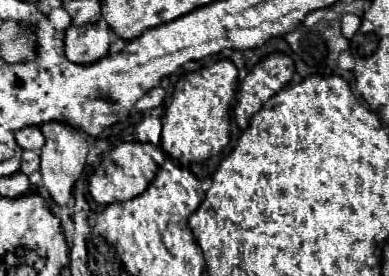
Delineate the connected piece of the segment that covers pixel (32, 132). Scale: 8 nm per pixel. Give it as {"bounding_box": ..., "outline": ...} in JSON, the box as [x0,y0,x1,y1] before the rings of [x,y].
{"bounding_box":[16,126,44,154],"outline":[[[28,126],[28,128],[22,128],[18,134],[16,134],[16,140],[18,140],[18,146],[22,150],[34,150],[36,154],[42,150],[44,146],[44,134],[40,130],[40,126]]]}

